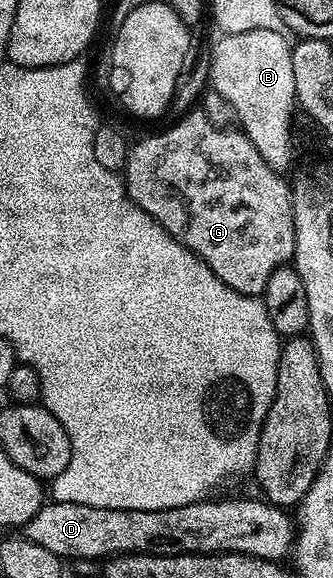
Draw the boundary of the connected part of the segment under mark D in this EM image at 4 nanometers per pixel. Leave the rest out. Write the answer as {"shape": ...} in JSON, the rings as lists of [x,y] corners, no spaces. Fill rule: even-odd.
{"shape":[[[223,498],[220,502],[200,500],[157,510],[114,510],[51,500],[39,509],[33,520],[27,522],[25,536],[33,544],[41,544],[41,548],[46,548],[64,560],[106,560],[117,554],[248,554],[254,558],[279,562],[286,554],[288,557],[292,553],[297,533],[296,523],[292,515],[291,518],[287,515],[290,513],[286,509],[256,498]]]}

